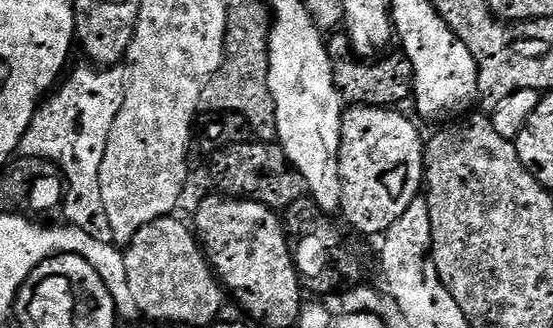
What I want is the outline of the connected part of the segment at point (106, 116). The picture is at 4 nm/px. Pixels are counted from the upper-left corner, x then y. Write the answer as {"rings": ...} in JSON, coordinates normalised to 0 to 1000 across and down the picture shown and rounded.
{"rings":[[[156,198],[123,223],[121,253],[108,259],[63,338],[33,466],[43,482],[83,482],[99,497],[118,546],[119,674],[168,720],[168,732],[206,741],[204,695],[197,695],[197,659],[190,659],[190,622],[183,616],[179,527],[204,366],[219,341],[222,213]]]}

